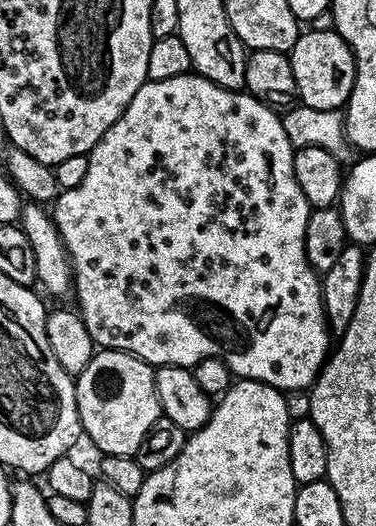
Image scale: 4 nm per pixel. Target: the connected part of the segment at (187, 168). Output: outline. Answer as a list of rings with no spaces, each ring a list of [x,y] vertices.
[[[198,74],[148,80],[133,94],[121,118],[91,147],[85,178],[72,189],[62,189],[53,202],[53,219],[71,259],[73,297],[79,303],[77,311],[85,322],[85,330],[89,330],[100,349],[128,352],[152,366],[176,364],[189,369],[205,358],[221,358],[229,366],[232,377],[265,382],[284,394],[307,390],[314,384],[332,351],[333,336],[323,313],[320,277],[311,269],[305,254],[305,226],[312,207],[305,194],[301,194],[301,186],[297,186],[293,174],[295,149],[286,137],[282,120],[280,113],[262,104],[250,92],[222,88]]]

